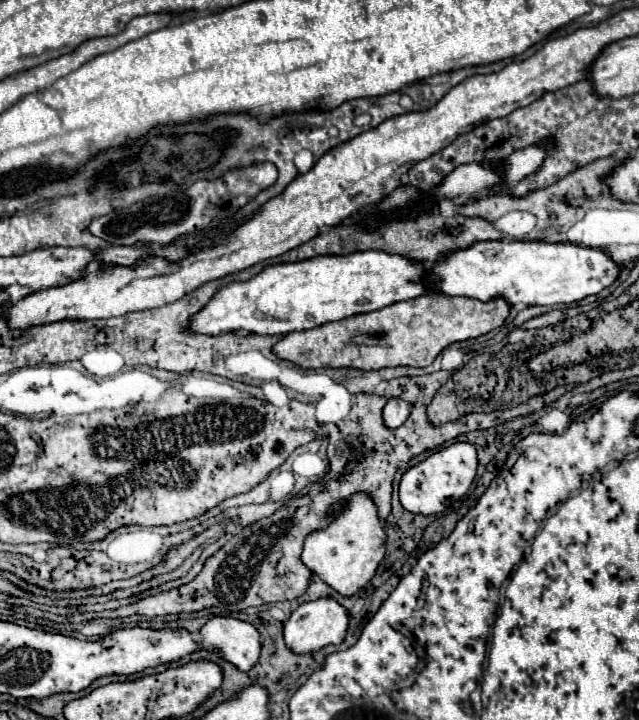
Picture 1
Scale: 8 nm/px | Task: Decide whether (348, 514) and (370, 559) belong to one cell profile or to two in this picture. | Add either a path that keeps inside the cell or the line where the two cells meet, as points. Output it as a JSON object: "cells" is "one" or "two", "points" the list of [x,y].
{"cells":"one","points":[[357,537]]}

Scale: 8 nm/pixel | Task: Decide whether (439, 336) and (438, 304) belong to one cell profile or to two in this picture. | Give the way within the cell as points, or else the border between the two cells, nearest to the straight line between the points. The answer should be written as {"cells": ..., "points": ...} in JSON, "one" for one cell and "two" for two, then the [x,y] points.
{"cells":"one","points":[[446,321]]}

